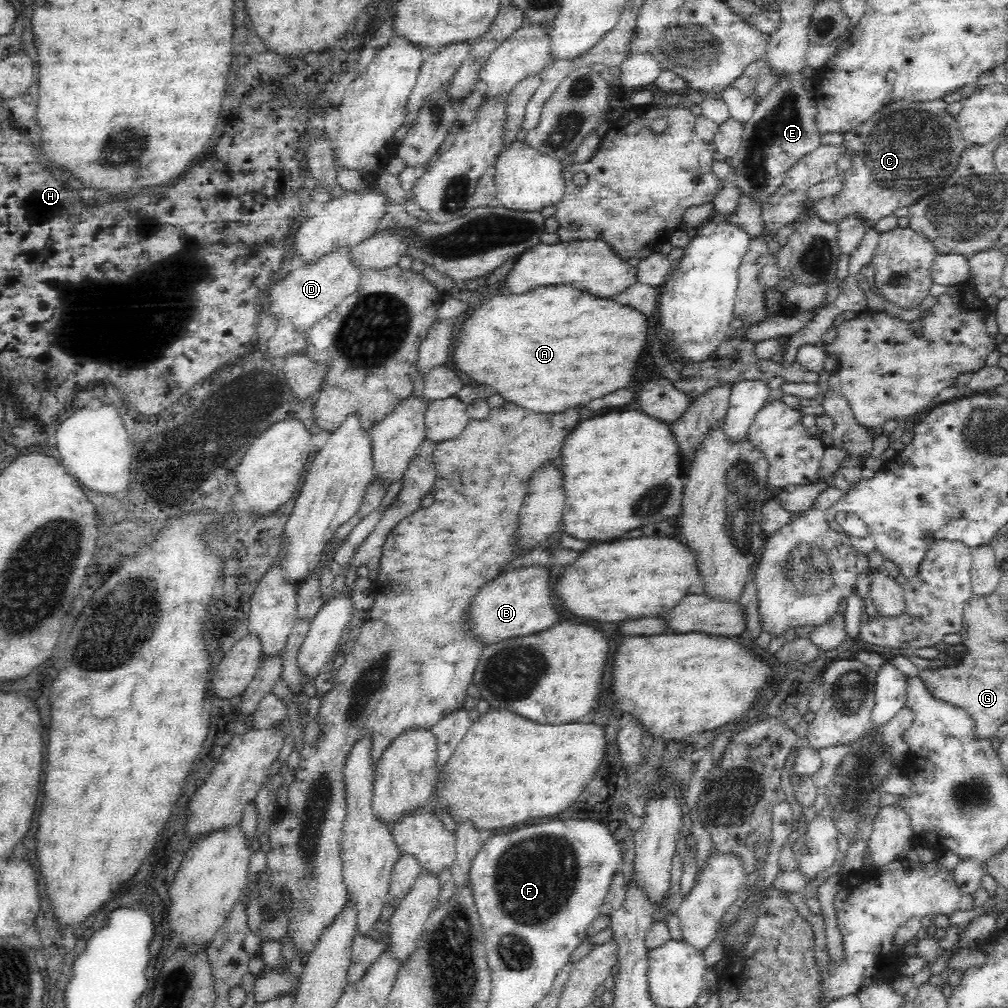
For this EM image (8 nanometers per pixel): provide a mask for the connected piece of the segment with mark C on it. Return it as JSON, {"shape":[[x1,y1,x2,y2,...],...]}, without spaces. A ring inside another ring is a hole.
{"shape":[[943,99,930,102,894,100,860,126,843,132,842,146,852,152,850,168,842,173,841,189,832,200,826,195,811,203,811,214,828,224,840,224,845,218,857,217,868,229,874,229,880,218,890,216,896,208,910,207,928,194,938,192,958,168,962,152,970,146,959,131,955,118,947,112,947,105]]}

